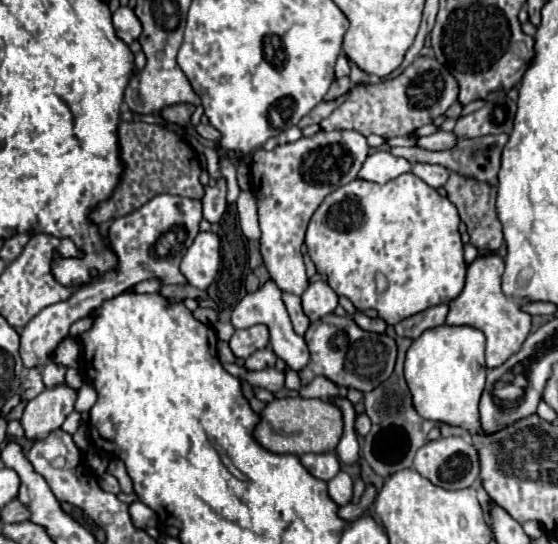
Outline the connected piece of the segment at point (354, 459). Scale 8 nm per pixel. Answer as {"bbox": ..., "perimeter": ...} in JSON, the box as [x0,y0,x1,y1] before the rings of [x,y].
{"bbox":[330,396,360,464],"perimeter":[[[334,396],[330,400],[344,412],[344,434],[342,434],[342,440],[340,440],[338,448],[336,448],[336,454],[346,464],[358,464],[358,460],[360,460],[360,448],[358,448],[358,438],[354,434],[356,410],[354,410],[354,406],[352,406],[352,402],[348,398]]]}

